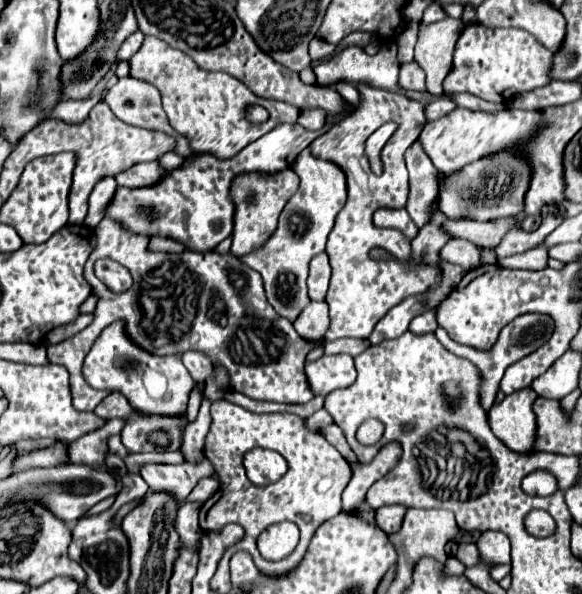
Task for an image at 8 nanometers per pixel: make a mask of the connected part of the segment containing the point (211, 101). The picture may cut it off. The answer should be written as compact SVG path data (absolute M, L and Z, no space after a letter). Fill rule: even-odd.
M145 36L141 48L129 58L129 76L153 84L163 96L163 110L167 112L171 126L183 134L197 154L213 154L215 158L233 158L247 144L255 142L263 134L271 132L279 124L295 124L299 108L279 100L267 100L255 96L243 82L225 72L207 72L183 54L171 48L155 36ZM251 104L259 104L269 112L269 120L253 124L245 120L245 110Z

